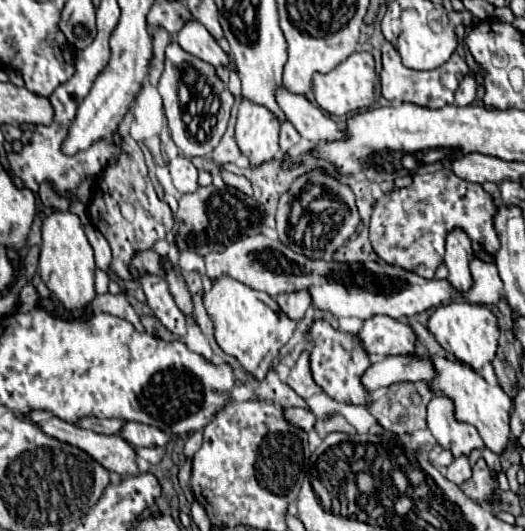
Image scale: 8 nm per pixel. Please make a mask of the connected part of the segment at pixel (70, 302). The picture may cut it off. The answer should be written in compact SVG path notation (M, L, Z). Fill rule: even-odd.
M53 212L43 220L43 244L39 256L39 274L51 290L51 300L65 310L79 310L93 302L95 294L95 260L79 216L71 212Z

